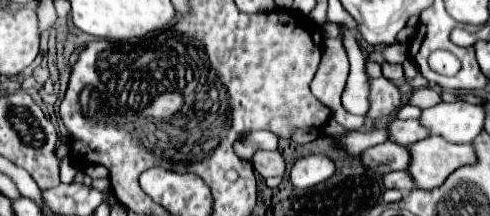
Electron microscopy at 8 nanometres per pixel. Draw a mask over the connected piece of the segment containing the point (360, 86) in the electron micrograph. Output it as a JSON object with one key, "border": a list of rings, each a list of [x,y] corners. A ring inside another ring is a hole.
{"border":[[[350,31],[344,33],[342,41],[350,59],[350,79],[342,99],[347,104],[348,113],[366,115],[370,109],[370,77],[366,73],[366,57]]]}

